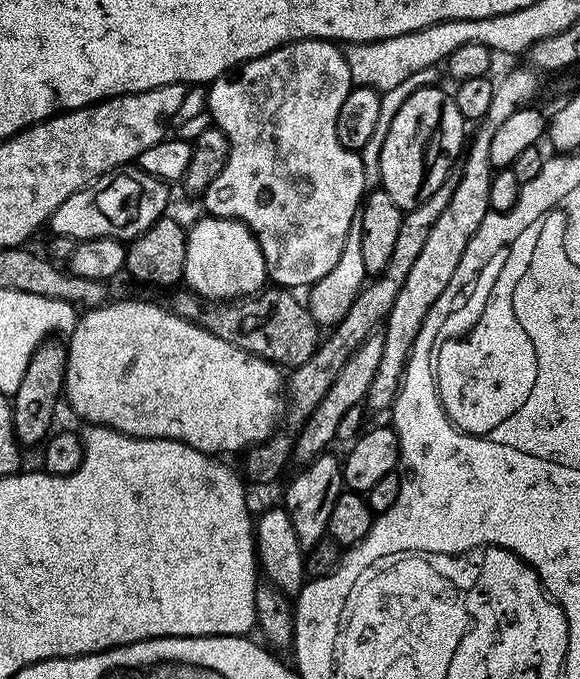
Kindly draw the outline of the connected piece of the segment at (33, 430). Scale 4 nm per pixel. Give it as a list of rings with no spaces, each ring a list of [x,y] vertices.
[[[51,336],[41,341],[27,363],[18,390],[13,393],[12,421],[14,422],[16,440],[23,446],[36,447],[47,439],[53,429],[52,422],[56,406],[63,393],[67,345],[63,339]]]

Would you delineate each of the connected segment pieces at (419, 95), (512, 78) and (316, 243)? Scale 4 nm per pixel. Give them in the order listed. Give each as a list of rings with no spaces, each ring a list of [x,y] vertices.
[[[420,88],[410,93],[393,114],[392,121],[389,124],[387,121],[379,141],[382,191],[405,210],[422,206],[461,159],[466,144],[464,128],[466,122],[458,110],[455,95],[447,96],[440,88]]]
[[[531,67],[516,68],[513,72],[505,74],[501,80],[495,81],[496,89],[494,98],[490,101],[490,110],[486,110],[484,119],[479,121],[476,137],[471,137],[466,151],[462,156],[462,163],[458,168],[458,186],[454,188],[454,194],[446,210],[434,222],[430,235],[426,238],[423,249],[418,254],[410,275],[406,282],[402,282],[402,290],[398,290],[398,298],[394,302],[394,310],[390,310],[383,329],[384,345],[382,346],[382,358],[378,362],[378,370],[370,382],[370,388],[366,397],[369,409],[376,412],[391,409],[396,402],[396,395],[400,393],[400,384],[404,381],[404,371],[408,365],[408,359],[412,357],[412,347],[418,338],[418,330],[422,330],[422,322],[426,314],[442,298],[442,290],[450,286],[450,278],[454,270],[458,270],[458,262],[462,262],[462,254],[466,254],[466,246],[470,246],[470,238],[482,226],[482,218],[490,210],[490,182],[494,171],[488,155],[490,154],[490,138],[494,138],[494,130],[510,118],[510,114],[517,108],[527,105],[528,100],[540,88],[541,77]]]
[[[314,39],[295,40],[265,56],[246,60],[239,68],[211,81],[207,89],[207,115],[212,115],[215,127],[228,136],[230,154],[222,174],[204,192],[203,211],[240,220],[252,231],[273,285],[300,290],[296,288],[307,289],[326,278],[338,266],[348,235],[353,235],[366,195],[364,164],[361,153],[346,150],[338,142],[336,129],[338,110],[342,110],[342,102],[346,102],[353,86],[347,55],[331,40]]]

